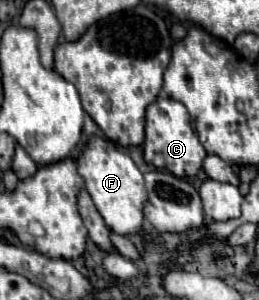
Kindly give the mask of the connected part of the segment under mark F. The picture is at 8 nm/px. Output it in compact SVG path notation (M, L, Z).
M91 138L79 156L79 174L85 180L85 190L91 194L105 224L119 236L139 234L143 226L143 208L147 202L145 180L135 162L119 148L109 146L103 138Z

